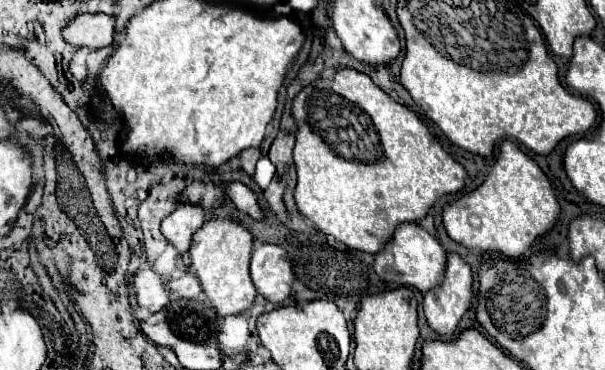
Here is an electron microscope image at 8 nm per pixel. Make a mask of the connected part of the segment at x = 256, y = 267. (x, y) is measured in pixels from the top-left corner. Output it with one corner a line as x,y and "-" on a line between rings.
257,243
251,255
251,279
257,295
263,299
273,303
287,299
293,283
293,269
287,251
279,245

